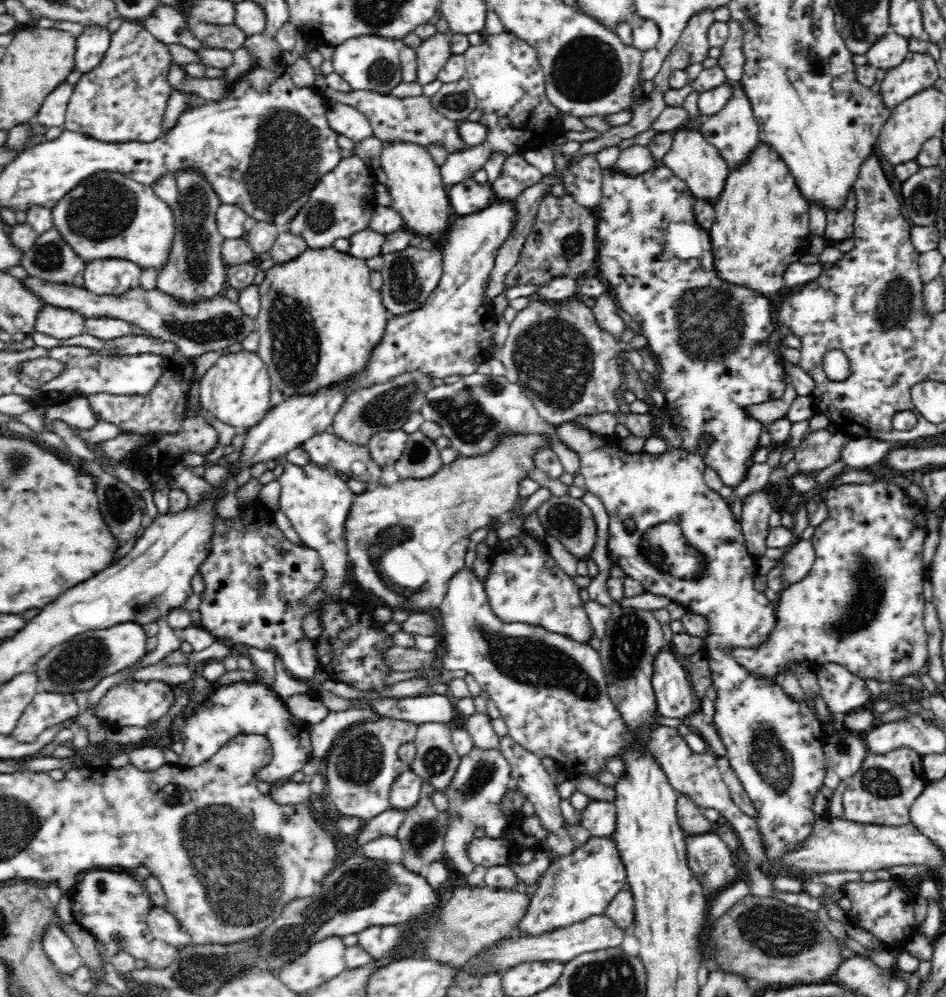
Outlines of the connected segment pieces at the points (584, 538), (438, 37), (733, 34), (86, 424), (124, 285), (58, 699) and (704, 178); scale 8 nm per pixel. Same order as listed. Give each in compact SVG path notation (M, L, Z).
M553 494L537 511L549 536L556 536L578 561L591 558L597 541L596 523L581 498Z
M437 31L432 38L423 40L416 48L416 82L422 87L438 79L445 62L452 56L450 36Z
M729 20L730 34L727 41L720 46L717 66L723 71L729 81L741 80L745 58L742 48L742 29L737 22Z
M76 393L70 398L53 402L46 407L46 425L51 429L51 421L61 419L71 427L90 431L96 425L95 416L90 408L88 396Z
M96 259L84 269L83 287L98 295L122 295L140 287L142 268L128 259Z
M38 692L32 702L17 718L11 736L20 742L34 741L46 728L78 716L79 707L74 698L60 693Z
M679 127L674 130L674 140L670 150L661 159L662 166L669 168L679 176L687 185L694 198L705 202L718 202L722 194L729 173L729 166L712 144L705 140L705 136L693 128Z

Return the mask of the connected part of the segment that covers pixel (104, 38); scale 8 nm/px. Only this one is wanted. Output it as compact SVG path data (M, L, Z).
M82 27L75 38L75 68L82 74L91 71L103 59L109 47L111 32L106 27Z

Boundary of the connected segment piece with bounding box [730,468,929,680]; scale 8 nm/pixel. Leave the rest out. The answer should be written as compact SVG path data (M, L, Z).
M878 470L878 473L886 475L884 482L874 482L874 484L850 484L850 486L832 486L828 492L828 506L830 506L830 516L826 522L822 522L815 528L815 533L811 538L814 550L816 551L815 561L812 570L797 584L786 586L786 590L780 592L780 604L778 604L778 626L773 629L772 635L765 646L760 648L736 647L732 650L732 657L740 663L740 666L753 674L751 670L756 670L760 674L780 674L790 660L808 660L810 664L838 663L846 667L852 674L860 678L874 678L874 680L888 680L888 678L900 678L906 676L912 670L920 670L920 666L928 659L928 636L924 627L924 607L926 600L923 596L922 581L926 578L927 569L922 562L922 544L929 530L926 526L926 513L920 505L901 488L889 482L889 478L897 473L893 470Z

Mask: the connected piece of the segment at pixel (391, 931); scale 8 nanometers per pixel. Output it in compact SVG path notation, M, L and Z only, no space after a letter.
M397 925L370 926L356 935L358 944L376 959L386 956L396 948L397 940L400 940L400 929Z

